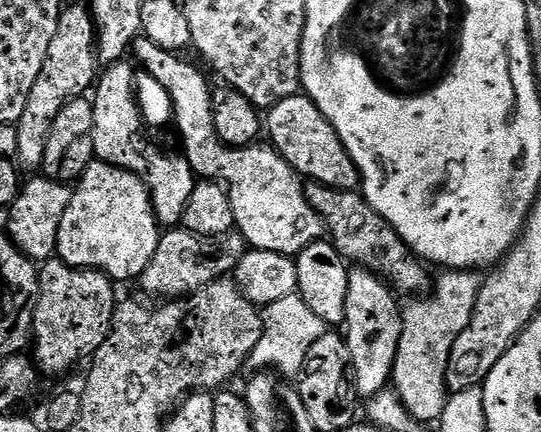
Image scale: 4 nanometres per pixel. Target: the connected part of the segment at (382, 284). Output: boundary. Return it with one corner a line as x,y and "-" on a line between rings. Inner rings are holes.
364,266
350,268
349,293
345,293
345,338
351,354
351,371
355,374
355,393
363,401
388,390
395,374
403,328
401,303
395,299
399,300
386,279

